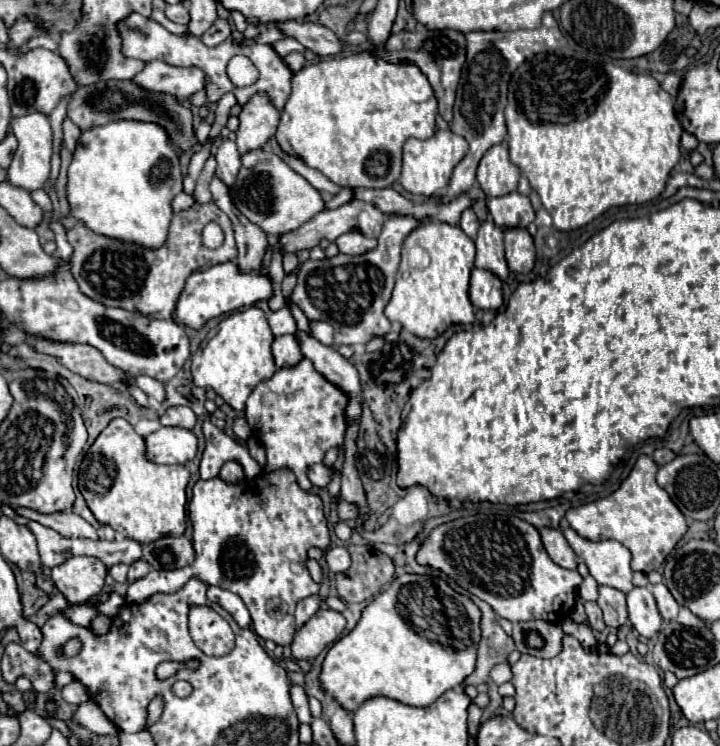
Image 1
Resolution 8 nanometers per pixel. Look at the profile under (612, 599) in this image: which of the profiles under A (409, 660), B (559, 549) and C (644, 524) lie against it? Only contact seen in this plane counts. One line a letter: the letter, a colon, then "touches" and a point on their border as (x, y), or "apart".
A: apart
B: apart
C: apart

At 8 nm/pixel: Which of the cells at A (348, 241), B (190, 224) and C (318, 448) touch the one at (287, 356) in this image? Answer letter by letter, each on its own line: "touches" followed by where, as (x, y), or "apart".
A: apart
B: apart
C: touches (291, 364)

